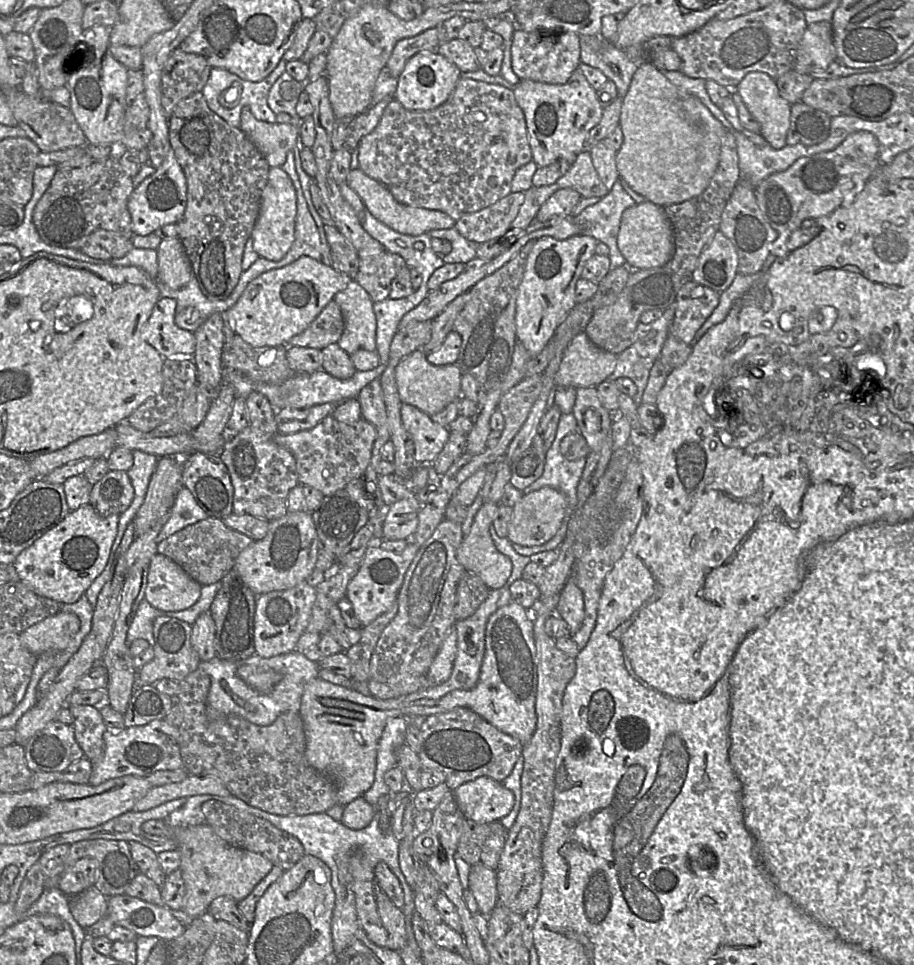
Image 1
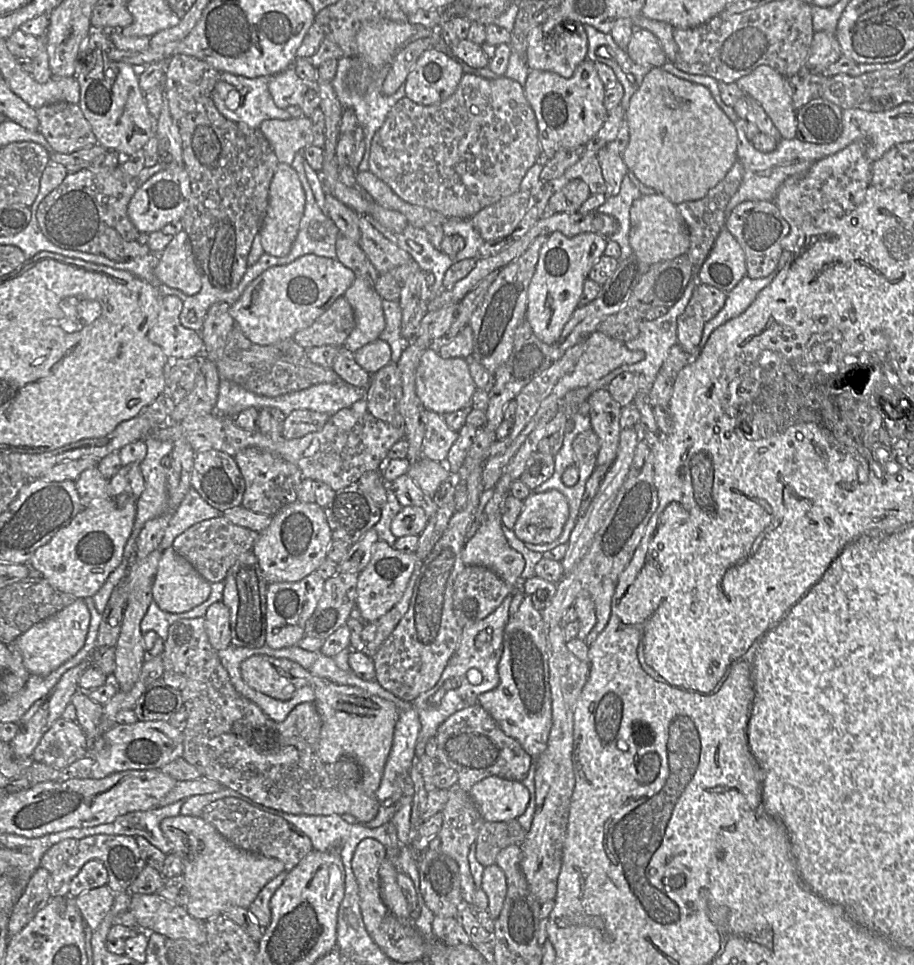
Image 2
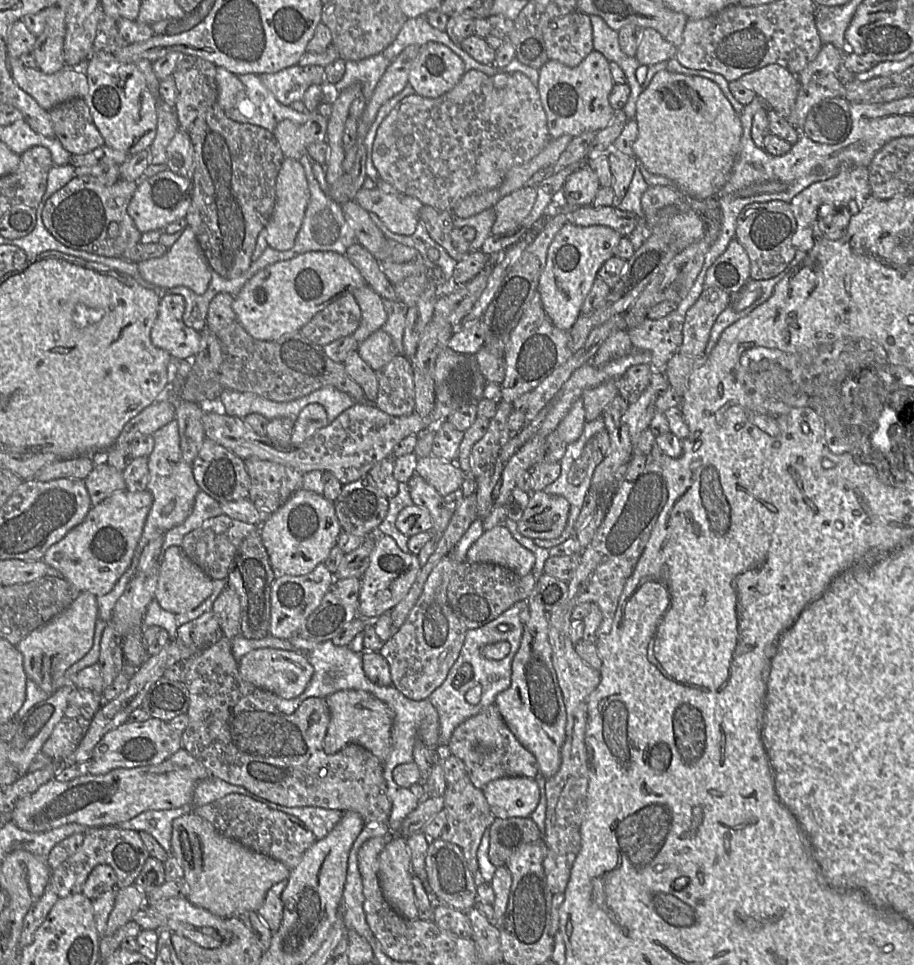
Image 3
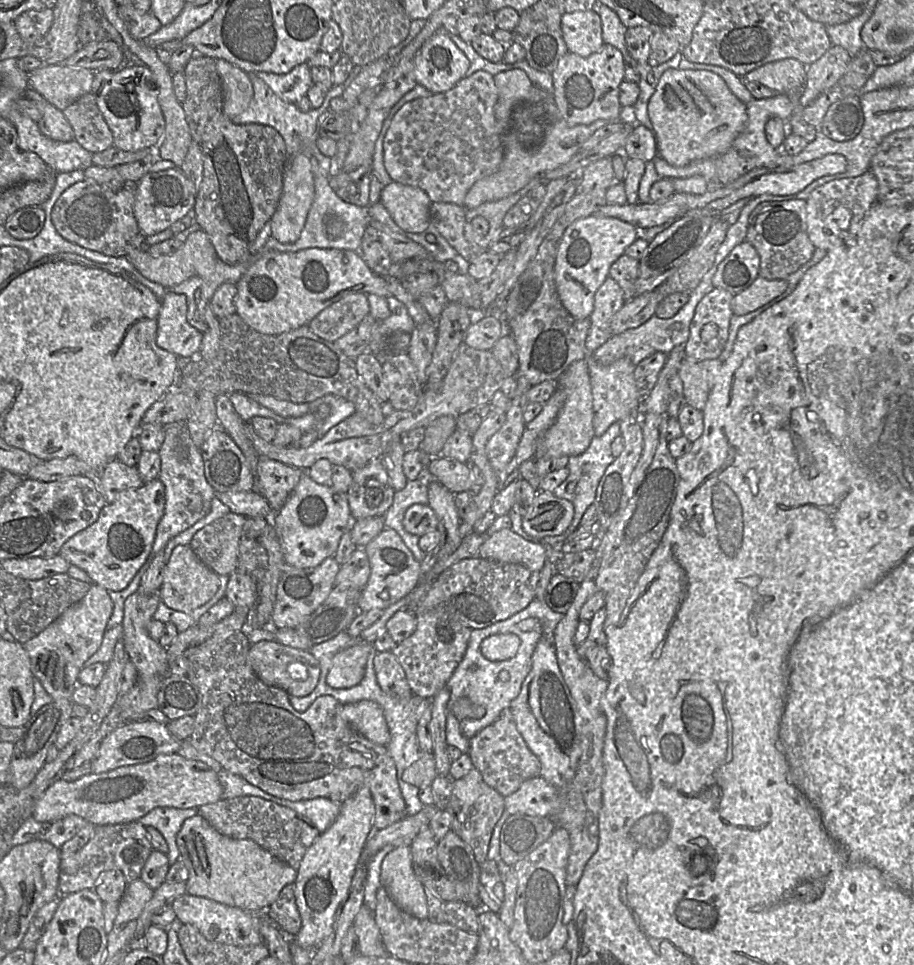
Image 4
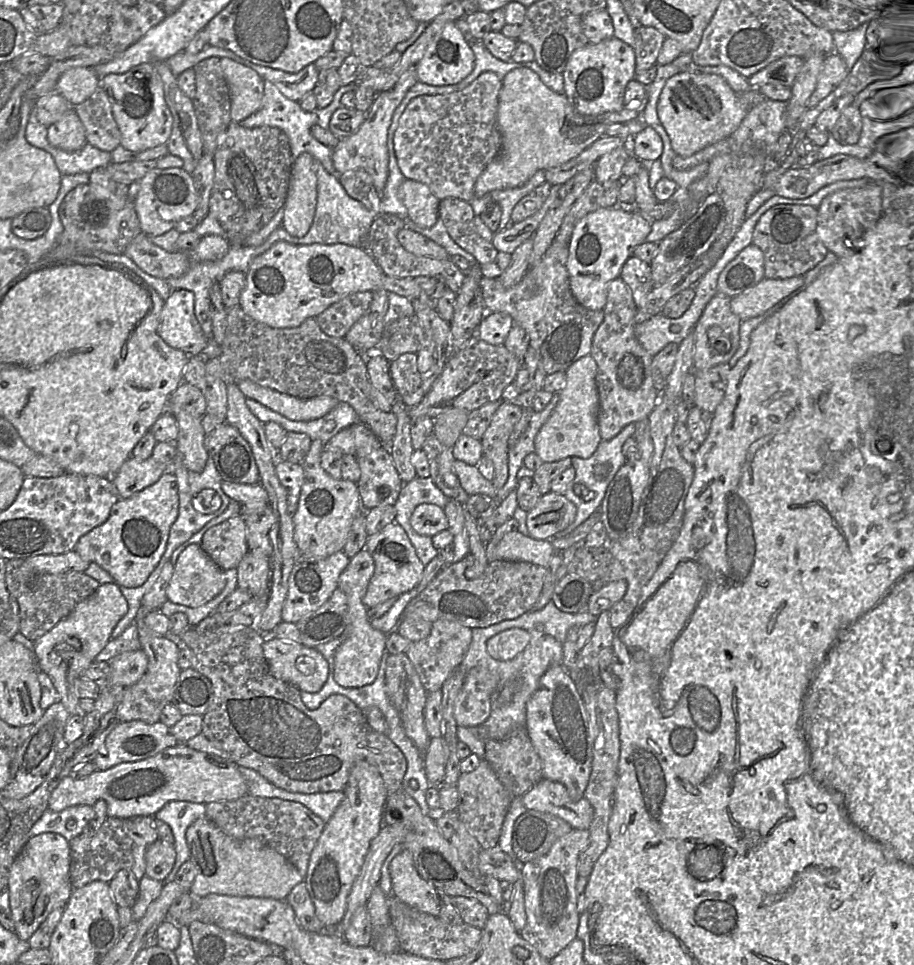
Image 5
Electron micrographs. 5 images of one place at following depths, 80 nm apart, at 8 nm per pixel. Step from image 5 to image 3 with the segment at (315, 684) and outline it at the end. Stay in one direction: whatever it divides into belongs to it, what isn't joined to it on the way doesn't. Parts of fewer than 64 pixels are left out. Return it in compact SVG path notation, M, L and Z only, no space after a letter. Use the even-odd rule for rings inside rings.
M258 648L248 652L239 661L241 677L254 686L268 690L280 698L298 697L308 686L314 672L307 654L276 648Z

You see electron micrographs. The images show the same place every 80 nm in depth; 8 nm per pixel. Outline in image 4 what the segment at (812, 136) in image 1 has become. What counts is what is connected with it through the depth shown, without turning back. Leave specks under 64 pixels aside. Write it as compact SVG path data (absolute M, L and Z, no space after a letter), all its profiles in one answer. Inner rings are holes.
M847 97L828 108L820 133L838 142L849 141L859 134L863 122L859 98Z

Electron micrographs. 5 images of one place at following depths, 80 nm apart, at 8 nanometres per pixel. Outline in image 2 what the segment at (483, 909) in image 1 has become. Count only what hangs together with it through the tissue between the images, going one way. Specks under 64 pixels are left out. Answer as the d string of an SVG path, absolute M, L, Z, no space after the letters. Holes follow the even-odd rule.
M496 864L484 867L479 886L488 897L487 911L495 920L501 913L507 894L507 878L505 873Z

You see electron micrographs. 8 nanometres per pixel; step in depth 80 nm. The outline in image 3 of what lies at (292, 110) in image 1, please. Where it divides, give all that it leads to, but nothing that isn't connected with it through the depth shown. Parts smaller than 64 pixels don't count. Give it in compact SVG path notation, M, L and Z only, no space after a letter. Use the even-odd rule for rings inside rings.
M297 64L276 73L260 74L258 77L276 99L286 106L303 100L305 92L312 85L306 79L302 67Z

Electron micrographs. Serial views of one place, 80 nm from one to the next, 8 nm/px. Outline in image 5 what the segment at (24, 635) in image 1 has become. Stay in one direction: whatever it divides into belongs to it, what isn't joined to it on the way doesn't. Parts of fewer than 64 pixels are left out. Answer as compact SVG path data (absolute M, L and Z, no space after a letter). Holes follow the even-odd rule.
M113 583L101 584L93 594L76 605L76 607L64 619L59 621L51 630L45 633L39 639L33 641L33 653L37 660L37 667L40 672L46 673L55 689L60 696L60 703L62 703L70 715L77 714L81 717L86 715L79 707L79 701L76 688L76 679L82 675L82 671L86 669L95 657L106 646L112 638L111 634L117 623L123 618L128 611L128 603L122 594L121 588Z

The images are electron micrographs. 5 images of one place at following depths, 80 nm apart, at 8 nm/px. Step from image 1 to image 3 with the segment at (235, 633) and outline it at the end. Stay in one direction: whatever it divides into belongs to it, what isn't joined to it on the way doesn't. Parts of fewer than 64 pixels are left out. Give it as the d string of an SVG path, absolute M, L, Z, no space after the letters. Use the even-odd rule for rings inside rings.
M258 526L256 532L241 542L225 579L226 586L233 589L239 597L241 609L239 634L246 639L261 639L269 634L272 579L269 556L262 543Z

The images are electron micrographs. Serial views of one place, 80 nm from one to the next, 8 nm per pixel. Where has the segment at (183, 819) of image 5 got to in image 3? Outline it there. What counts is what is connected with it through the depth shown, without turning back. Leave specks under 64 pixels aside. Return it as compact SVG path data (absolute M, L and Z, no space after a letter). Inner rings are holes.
M191 805L165 810L148 810L130 820L121 822L114 826L121 829L147 832L158 841L158 843L168 853L169 857L169 855L172 854L172 823L174 819L191 812L193 812Z

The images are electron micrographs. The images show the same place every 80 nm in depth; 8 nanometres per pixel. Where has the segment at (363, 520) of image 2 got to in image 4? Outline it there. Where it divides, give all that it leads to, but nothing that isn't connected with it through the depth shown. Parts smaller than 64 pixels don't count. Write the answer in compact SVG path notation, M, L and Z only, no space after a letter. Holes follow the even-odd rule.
M374 458L362 468L351 472L352 481L346 493L353 520L383 516L393 502L395 490L389 484L388 475L379 462L379 458Z

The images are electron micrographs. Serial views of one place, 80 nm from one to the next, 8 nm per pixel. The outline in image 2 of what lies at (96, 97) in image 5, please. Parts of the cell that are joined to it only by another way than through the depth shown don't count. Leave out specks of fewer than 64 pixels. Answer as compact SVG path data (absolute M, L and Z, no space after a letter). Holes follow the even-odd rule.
M57 102L35 110L39 120L37 132L44 136L54 152L70 154L98 144L78 104Z

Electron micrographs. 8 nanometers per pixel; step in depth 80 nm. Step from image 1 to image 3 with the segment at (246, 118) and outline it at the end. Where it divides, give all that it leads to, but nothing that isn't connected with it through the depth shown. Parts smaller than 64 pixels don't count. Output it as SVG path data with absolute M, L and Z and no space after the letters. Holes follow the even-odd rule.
M320 114L312 116L303 125L290 120L279 122L272 133L277 139L285 158L299 160L312 143L326 141L328 119Z

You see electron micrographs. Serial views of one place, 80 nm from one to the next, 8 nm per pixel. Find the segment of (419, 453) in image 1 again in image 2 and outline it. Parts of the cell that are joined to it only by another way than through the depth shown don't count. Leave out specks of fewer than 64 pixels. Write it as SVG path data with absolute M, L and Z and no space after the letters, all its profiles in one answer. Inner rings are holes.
M423 410L421 418L425 425L425 434L421 445L421 457L434 461L444 461L458 437L458 433L448 427L443 414Z

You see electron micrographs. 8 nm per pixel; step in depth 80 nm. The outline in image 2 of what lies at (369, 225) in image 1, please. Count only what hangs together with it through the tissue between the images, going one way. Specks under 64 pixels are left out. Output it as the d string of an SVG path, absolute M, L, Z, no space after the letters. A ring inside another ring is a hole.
M370 215L362 216L365 216L371 226L386 239L408 252L423 271L434 275L432 297L435 297L437 292L442 289L445 272L455 261L432 245L425 227L415 228L408 225L403 232L395 233L383 226L374 217Z

